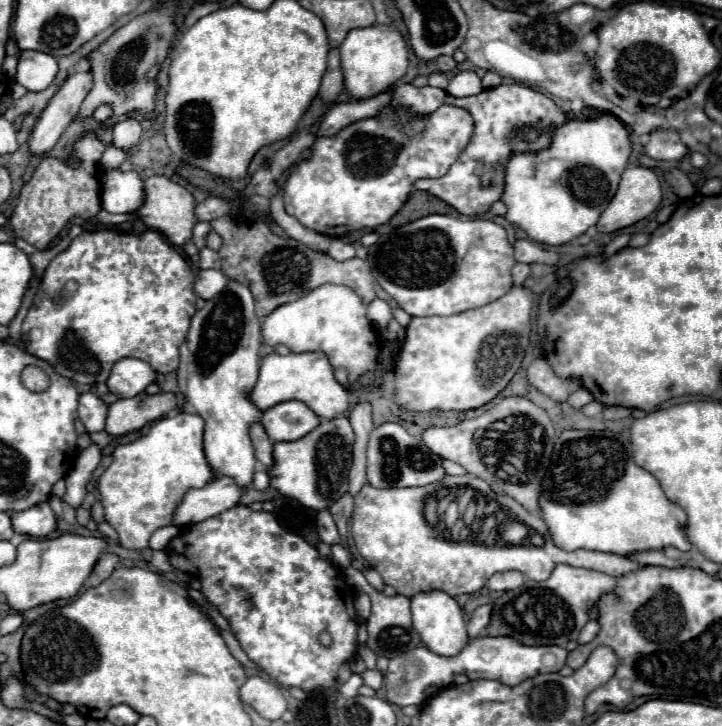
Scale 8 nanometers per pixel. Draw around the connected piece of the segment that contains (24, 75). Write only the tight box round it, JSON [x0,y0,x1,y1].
[16,51,58,91]

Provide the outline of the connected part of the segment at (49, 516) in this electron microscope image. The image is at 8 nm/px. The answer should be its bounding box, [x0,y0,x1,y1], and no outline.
[12,503,56,537]

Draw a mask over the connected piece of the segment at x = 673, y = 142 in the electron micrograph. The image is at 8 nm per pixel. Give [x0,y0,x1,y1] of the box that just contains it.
[644,129,688,161]

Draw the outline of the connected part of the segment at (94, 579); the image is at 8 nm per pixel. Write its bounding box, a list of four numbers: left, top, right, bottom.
[88,553,120,587]

